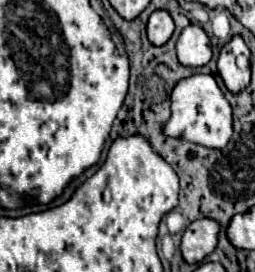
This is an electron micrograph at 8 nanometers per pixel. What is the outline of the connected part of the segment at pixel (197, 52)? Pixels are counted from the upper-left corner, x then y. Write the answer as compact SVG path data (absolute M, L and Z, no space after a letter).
M192 24L192 26L184 28L176 42L176 52L178 52L178 60L184 66L200 68L200 66L208 64L212 58L212 50L210 50L210 40L208 40L206 32L202 30L202 26Z

